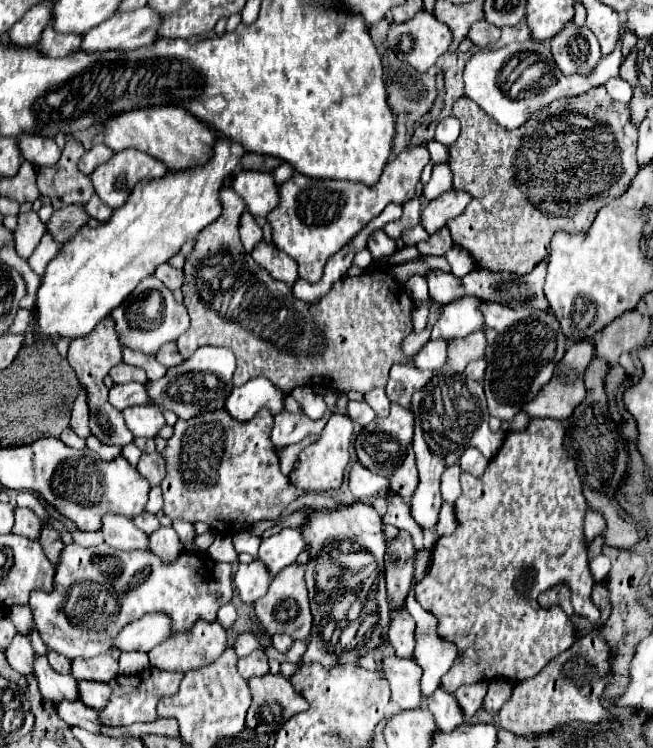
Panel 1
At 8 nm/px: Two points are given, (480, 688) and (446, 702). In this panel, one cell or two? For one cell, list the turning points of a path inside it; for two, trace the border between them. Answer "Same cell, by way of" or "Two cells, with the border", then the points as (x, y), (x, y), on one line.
Two cells, with the border (454, 694), (454, 697), (456, 697), (458, 705), (460, 706), (460, 709), (462, 709), (462, 713), (464, 714), (466, 721)

